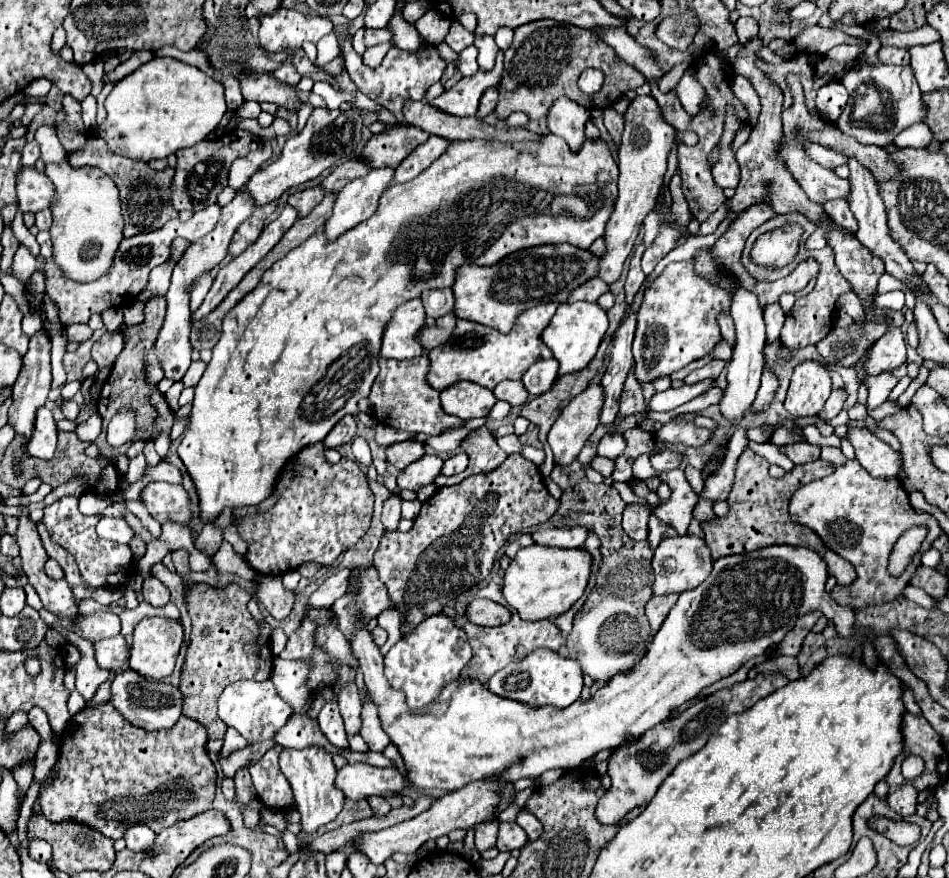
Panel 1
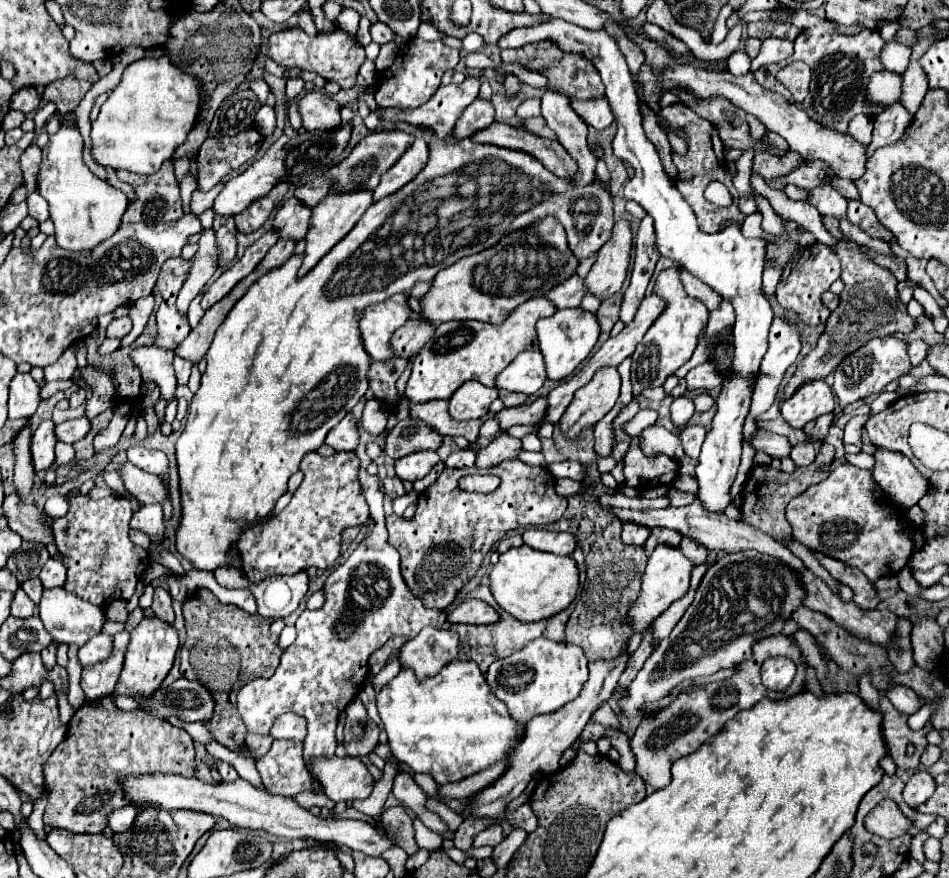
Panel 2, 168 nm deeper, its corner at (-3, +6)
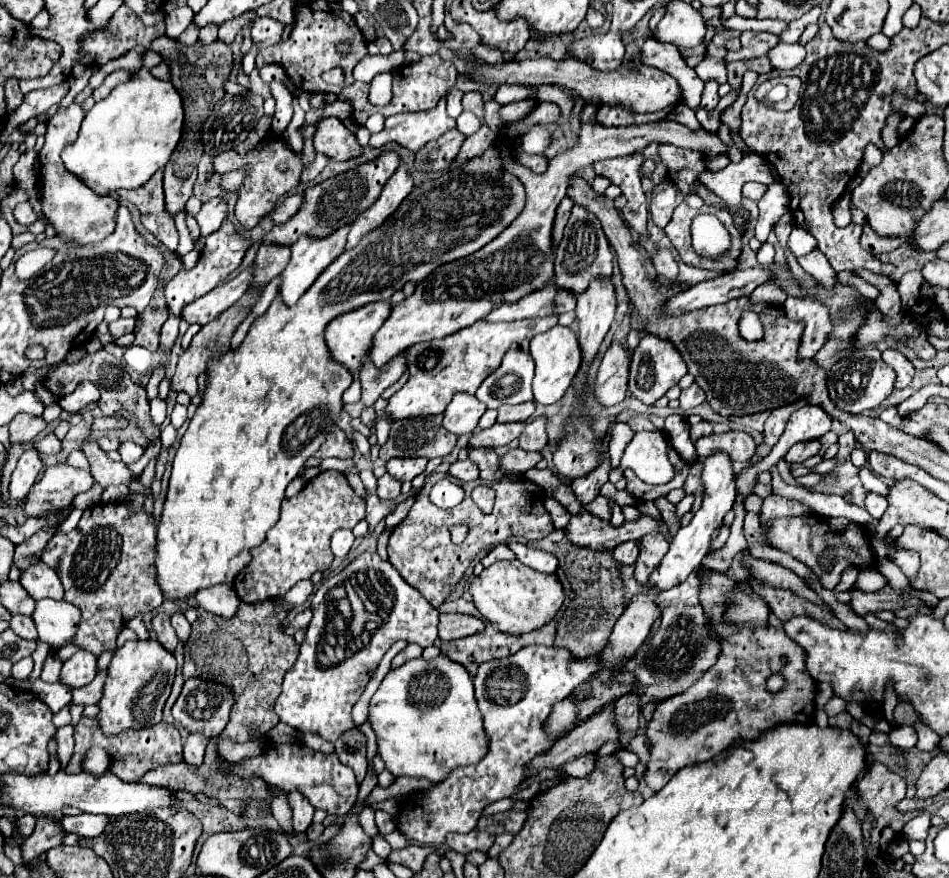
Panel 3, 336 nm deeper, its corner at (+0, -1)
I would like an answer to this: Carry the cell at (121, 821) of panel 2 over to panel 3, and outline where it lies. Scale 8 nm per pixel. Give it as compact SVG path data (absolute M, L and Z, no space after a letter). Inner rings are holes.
M80 813L76 817L62 817L62 827L68 833L78 833L86 837L102 835L104 827L110 823L110 817L94 815L94 813Z

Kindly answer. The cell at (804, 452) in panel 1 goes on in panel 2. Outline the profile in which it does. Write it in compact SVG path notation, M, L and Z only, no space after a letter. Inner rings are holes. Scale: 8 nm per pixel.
M755 430L755 434L749 438L749 444L757 450L757 452L765 452L773 458L785 458L791 452L789 440L785 436L777 436L773 432L761 432Z

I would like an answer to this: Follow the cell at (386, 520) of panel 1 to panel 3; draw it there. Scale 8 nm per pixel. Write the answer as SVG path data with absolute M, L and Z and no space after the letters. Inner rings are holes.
M388 473L378 479L378 497L384 499L396 499L400 495L400 483L392 479Z

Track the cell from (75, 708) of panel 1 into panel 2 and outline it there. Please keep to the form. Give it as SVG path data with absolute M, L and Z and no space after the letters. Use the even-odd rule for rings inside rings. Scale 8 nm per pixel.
M53 588L53 590L43 590L43 598L39 602L39 618L47 632L63 644L77 644L83 646L91 636L101 632L103 622L107 620L105 612L85 600L81 600L77 594L71 594L63 588Z

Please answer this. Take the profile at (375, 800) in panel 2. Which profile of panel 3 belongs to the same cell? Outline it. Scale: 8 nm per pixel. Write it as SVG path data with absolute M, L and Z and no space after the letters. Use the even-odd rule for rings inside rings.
M378 833L376 837L372 837L372 849L374 849L374 853L382 859L382 861L386 861L386 857L388 857L388 853L390 853L390 845L388 845L388 841Z

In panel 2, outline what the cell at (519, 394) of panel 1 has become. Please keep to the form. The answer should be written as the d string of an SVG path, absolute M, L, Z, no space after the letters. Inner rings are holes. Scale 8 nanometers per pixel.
M499 390L499 398L503 400L503 404L507 408L513 408L513 406L521 406L529 400L529 396L525 394L517 394L517 392L507 392L507 390Z

